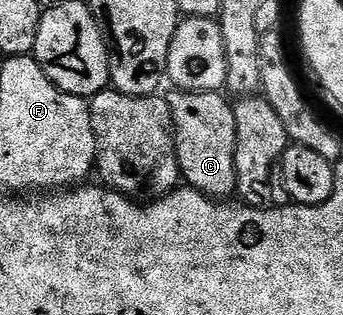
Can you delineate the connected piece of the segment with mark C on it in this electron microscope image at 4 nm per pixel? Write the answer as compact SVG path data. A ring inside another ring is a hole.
M175 91L172 94L167 97L167 102L173 111L175 146L182 180L209 198L234 198L237 187L237 123L232 102L227 102L228 98L222 92Z

